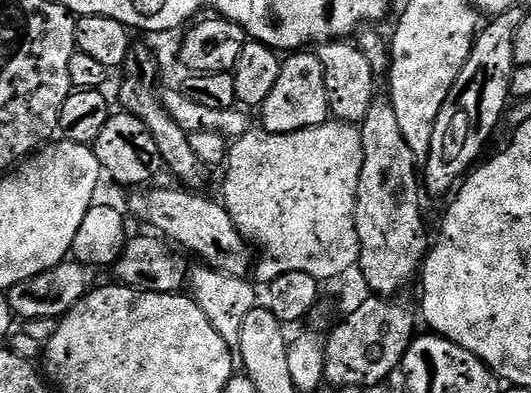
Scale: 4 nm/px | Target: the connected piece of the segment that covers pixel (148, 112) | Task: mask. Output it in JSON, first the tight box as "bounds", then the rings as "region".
{"bounds":[119,44,210,192],"region":[[[140,44],[133,45],[128,52],[128,61],[122,67],[122,73],[124,73],[124,83],[120,86],[119,109],[132,114],[138,120],[142,120],[142,124],[146,124],[150,136],[154,136],[154,144],[158,144],[163,169],[169,170],[180,181],[177,183],[181,187],[193,192],[203,191],[205,189],[203,186],[208,182],[210,167],[202,164],[198,156],[194,156],[194,150],[188,143],[188,135],[182,128],[178,128],[178,124],[174,124],[174,120],[164,110],[161,87],[156,87],[156,62],[152,59],[151,48]]]}

